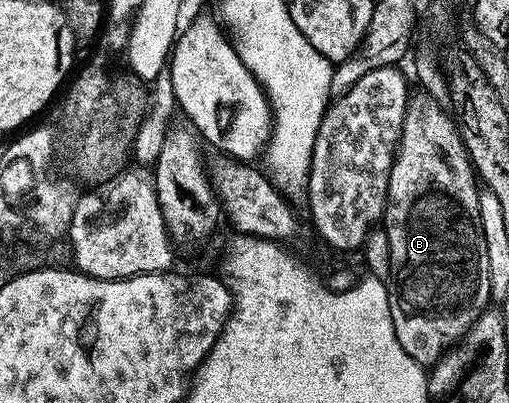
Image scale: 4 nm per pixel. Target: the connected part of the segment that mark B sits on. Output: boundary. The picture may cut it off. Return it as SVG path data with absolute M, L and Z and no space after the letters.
M419 90L408 99L381 221L389 240L389 274L385 283L393 330L405 354L424 366L434 365L450 345L466 334L467 327L492 297L489 254L485 254L485 234L477 206L481 188L452 113L439 104L442 103L426 90Z

